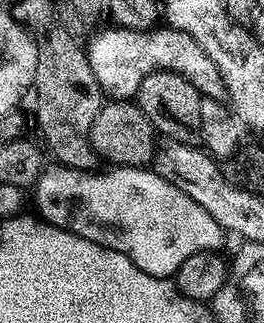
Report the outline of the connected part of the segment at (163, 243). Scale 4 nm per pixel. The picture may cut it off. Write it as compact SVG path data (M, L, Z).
M51 163L40 173L38 181L33 186L35 205L38 216L51 225L61 227L73 235L81 235L81 239L89 239L89 243L97 243L101 247L109 247L113 251L121 251L145 275L154 277L174 278L175 272L185 263L185 259L198 253L214 253L222 250L225 231L201 207L201 203L193 203L185 191L173 187L161 175L155 173L154 168L144 167L107 167L104 173L90 169L70 169L68 165Z

